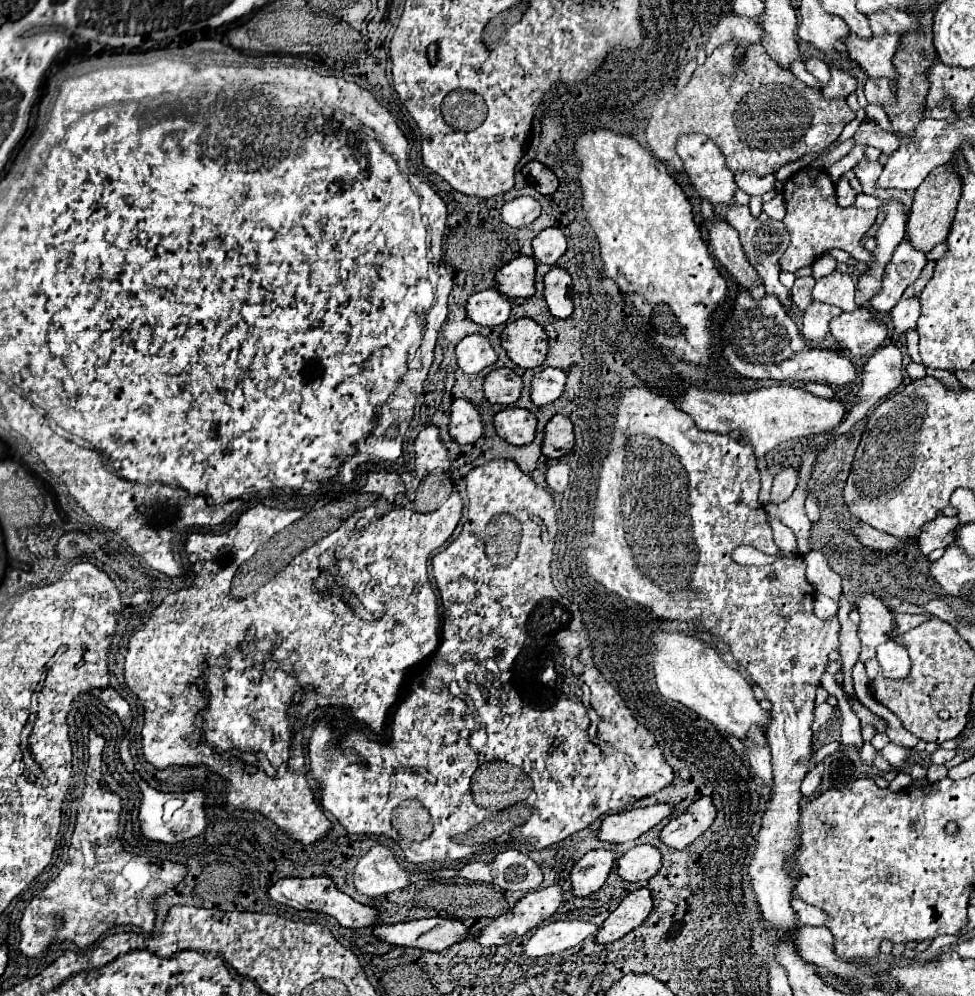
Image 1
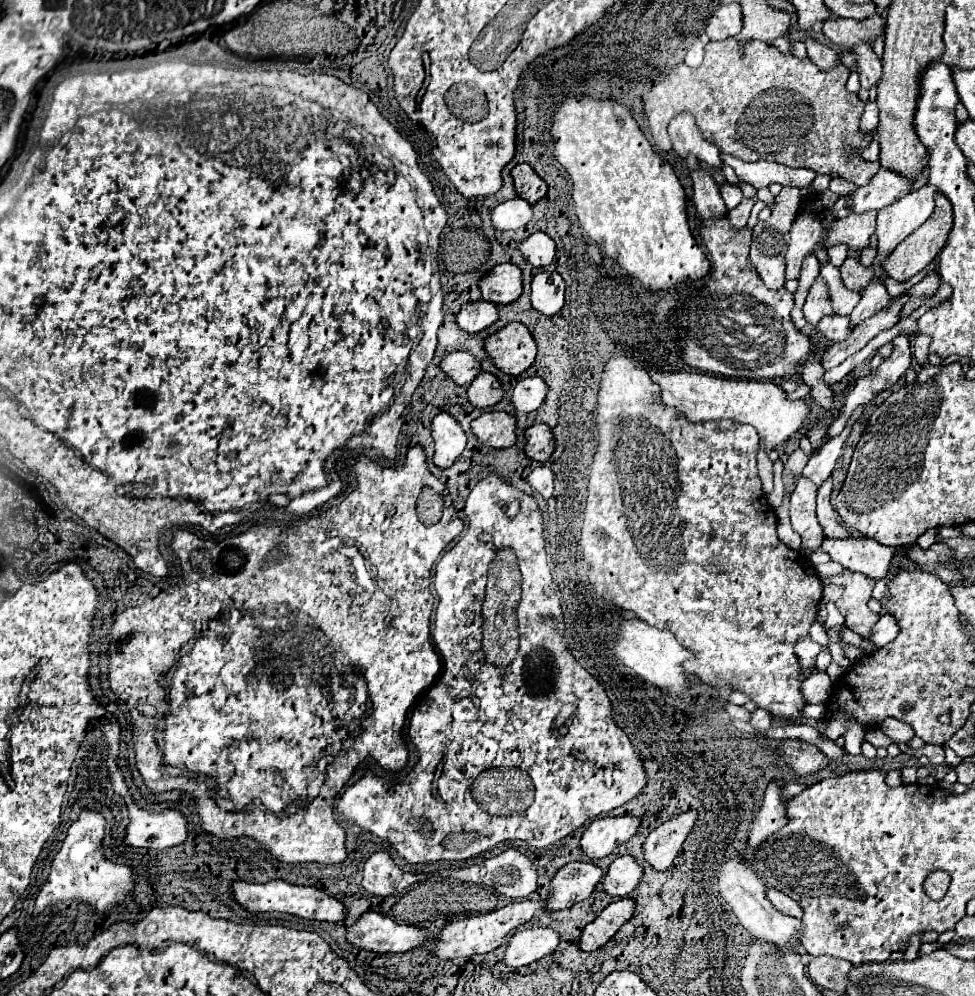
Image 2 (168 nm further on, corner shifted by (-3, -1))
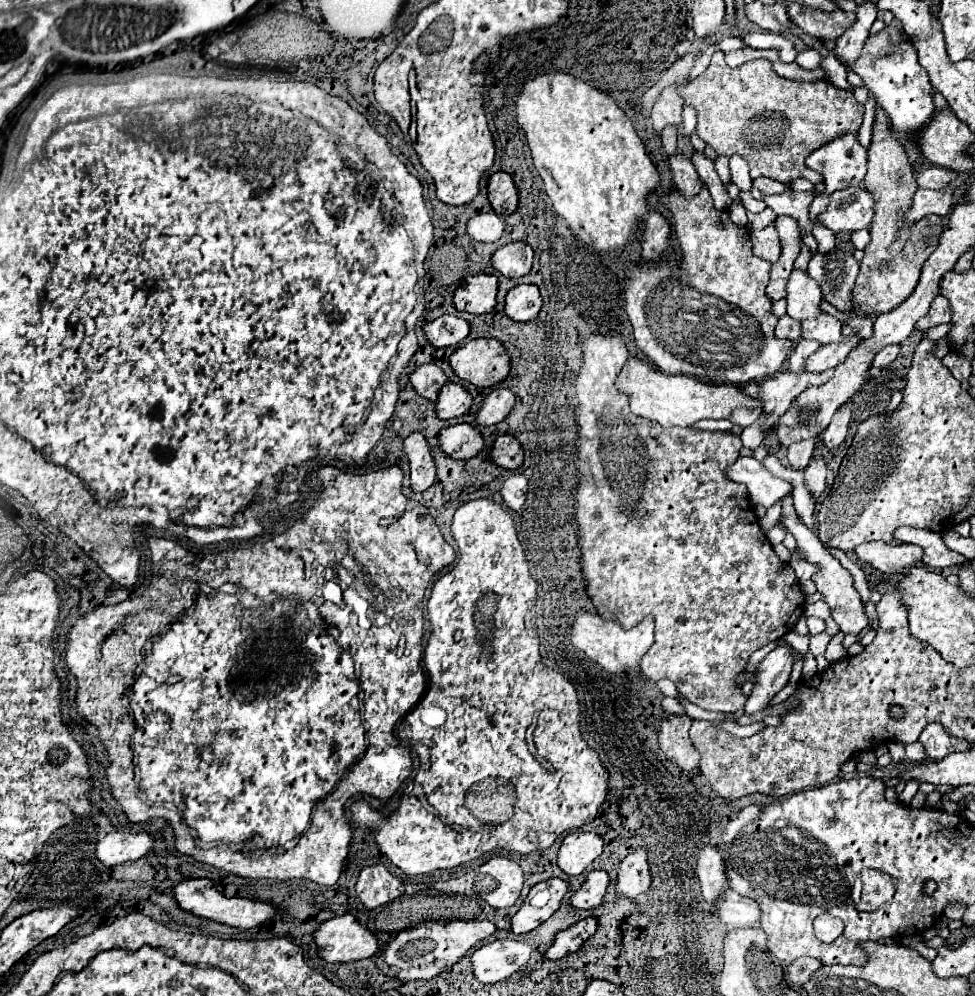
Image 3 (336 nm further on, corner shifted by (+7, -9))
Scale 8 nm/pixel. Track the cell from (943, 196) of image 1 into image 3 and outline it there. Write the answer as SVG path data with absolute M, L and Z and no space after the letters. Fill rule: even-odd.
M876 108L876 124L868 150L868 174L864 178L864 188L874 196L874 218L870 224L870 242L864 248L860 274L852 290L852 316L884 314L900 306L914 292L922 264L936 250L938 236L943 230L943 218L938 215L900 226L904 214L910 210L912 196L918 190L918 184L908 156L902 144L892 136L890 120L882 108ZM898 228L902 228L902 232L898 232ZM892 232L896 232L896 236L892 236Z

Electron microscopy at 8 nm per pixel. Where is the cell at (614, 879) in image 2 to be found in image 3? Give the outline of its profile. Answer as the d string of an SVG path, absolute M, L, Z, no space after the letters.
M592 870L584 884L568 898L568 904L580 910L588 910L588 908L596 908L602 904L602 898L606 894L606 888L610 884L610 878L604 870Z

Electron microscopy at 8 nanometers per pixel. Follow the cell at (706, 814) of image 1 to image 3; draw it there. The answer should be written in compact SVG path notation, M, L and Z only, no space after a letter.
M638 848L636 852L628 854L618 868L616 876L616 896L620 898L636 898L642 892L648 892L650 888L650 872L648 872L648 852L644 848Z

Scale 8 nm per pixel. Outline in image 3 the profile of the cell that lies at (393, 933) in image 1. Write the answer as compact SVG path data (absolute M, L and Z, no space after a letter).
M342 914L322 922L314 932L318 956L326 962L356 962L372 958L380 944L376 936L358 924L352 914Z

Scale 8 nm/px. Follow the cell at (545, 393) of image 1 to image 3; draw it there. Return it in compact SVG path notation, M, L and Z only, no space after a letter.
M508 388L492 390L482 400L482 406L476 414L476 424L492 426L492 424L502 422L510 414L510 410L514 406L514 400L516 400L516 396Z

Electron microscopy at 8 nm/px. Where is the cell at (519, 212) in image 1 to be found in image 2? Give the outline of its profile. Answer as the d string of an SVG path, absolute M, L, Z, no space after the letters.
M516 198L498 204L492 210L492 224L498 230L518 230L532 220L532 206L530 202Z

